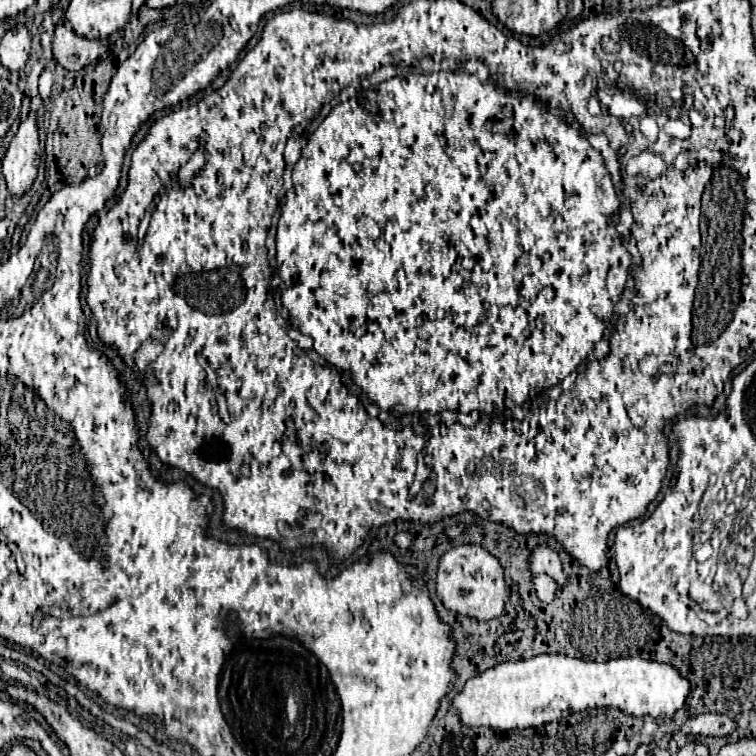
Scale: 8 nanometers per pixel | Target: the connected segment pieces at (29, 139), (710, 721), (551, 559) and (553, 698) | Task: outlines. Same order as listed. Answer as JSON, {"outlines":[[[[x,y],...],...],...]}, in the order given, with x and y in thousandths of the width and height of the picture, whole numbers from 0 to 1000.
{"outlines":[[[[40,147],[26,160],[24,176],[13,187],[11,200],[3,210],[8,245],[16,258],[29,258],[34,250],[42,247],[50,226],[50,202],[53,187],[50,187],[48,149]]],[[[926,943],[913,948],[905,959],[902,959],[902,970],[907,972],[942,972],[942,975],[960,975],[971,967],[974,956],[960,948],[960,946],[950,946],[950,943]]],[[[712,724],[709,729],[704,729],[701,737],[701,753],[704,758],[722,758],[730,766],[735,766],[735,771],[746,771],[746,758],[743,758],[743,745],[735,729],[725,726],[725,724]]],[[[706,866],[701,872],[659,877],[627,896],[595,927],[614,962],[696,964],[743,951],[783,935],[815,935],[831,946],[892,946],[910,919],[910,901],[878,877],[825,869],[802,877],[754,872],[749,866]]]]}

